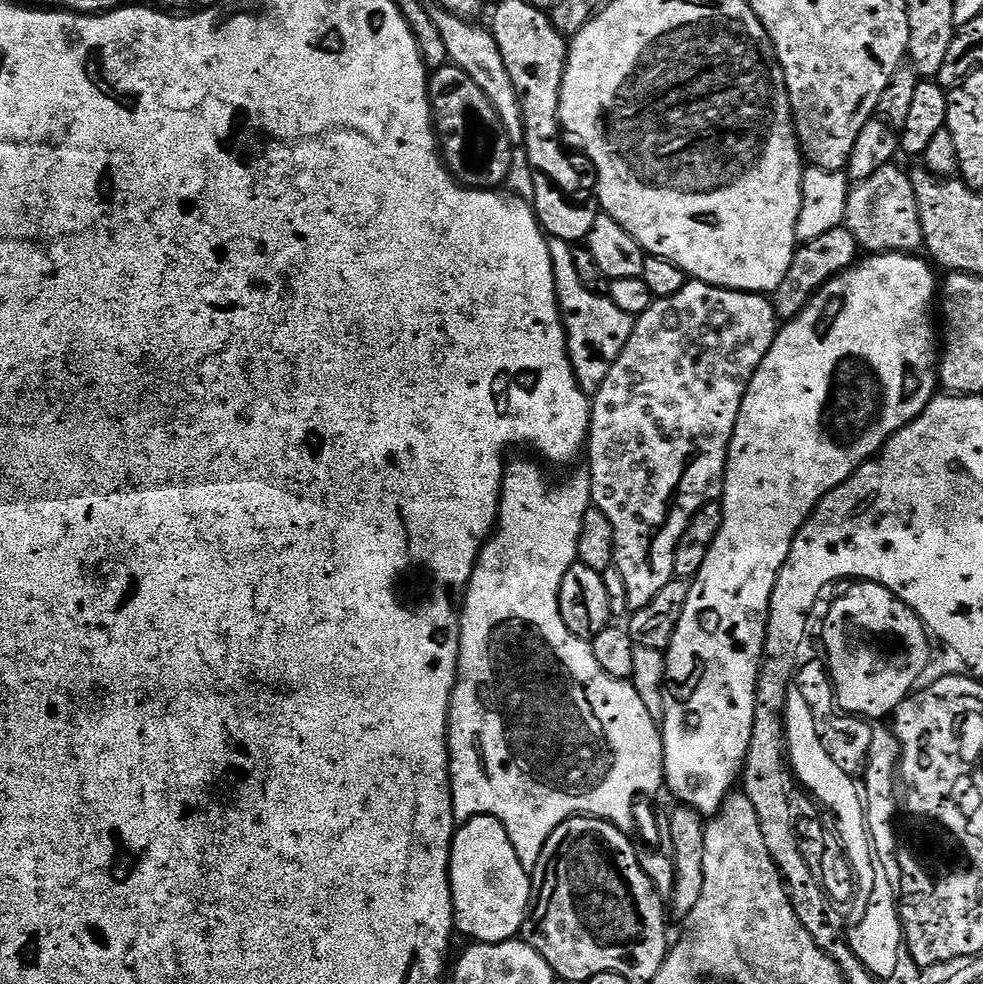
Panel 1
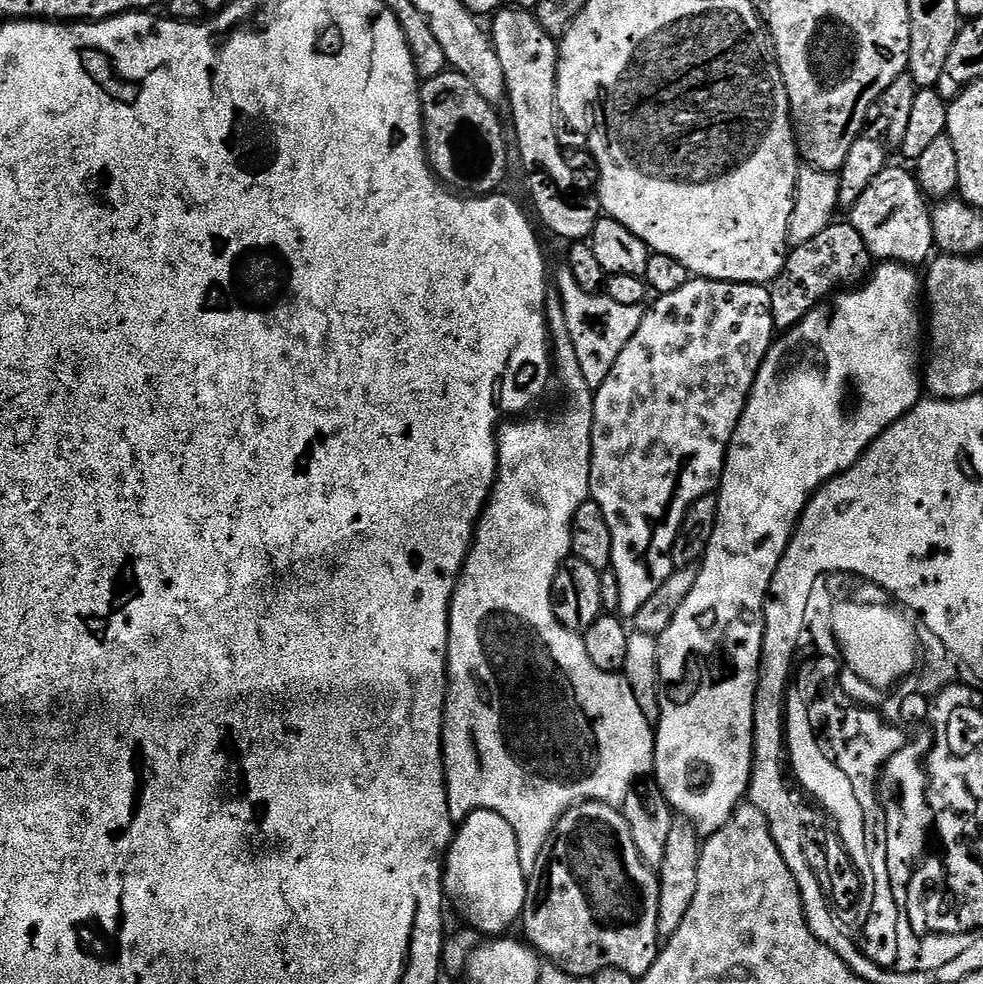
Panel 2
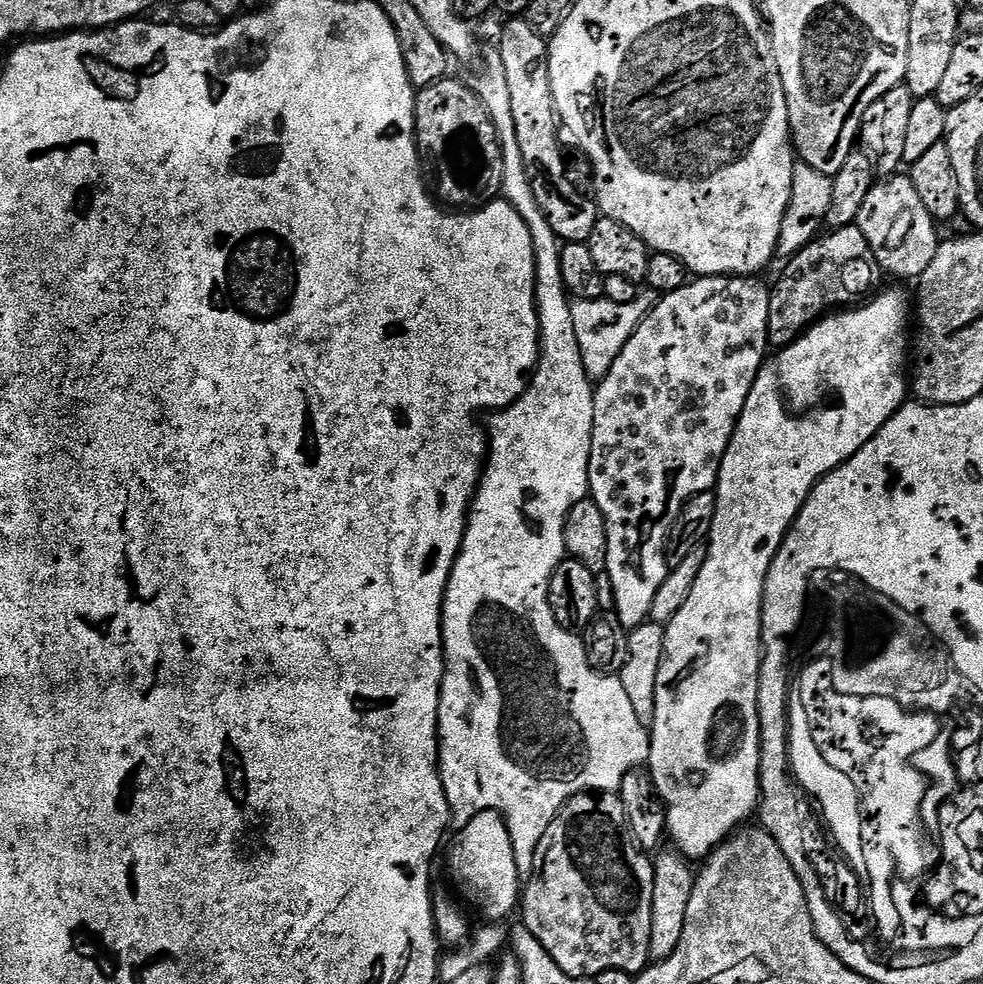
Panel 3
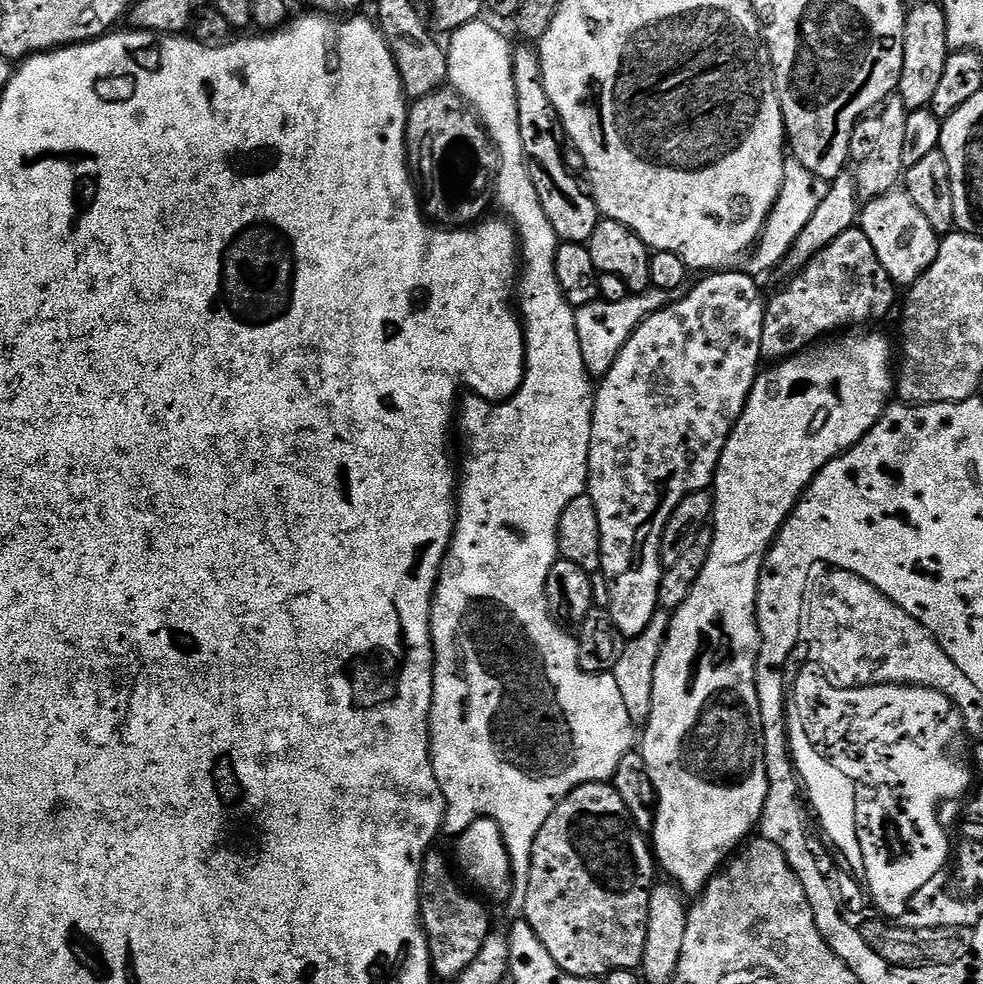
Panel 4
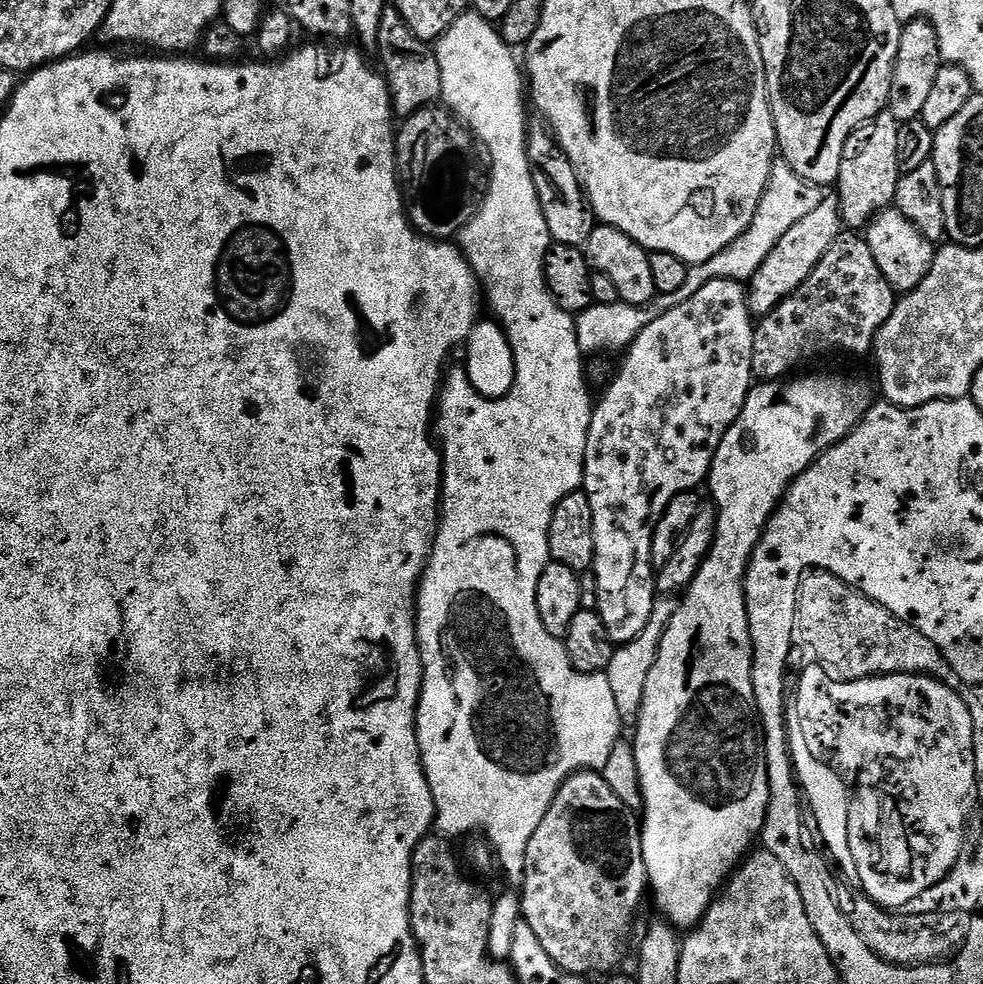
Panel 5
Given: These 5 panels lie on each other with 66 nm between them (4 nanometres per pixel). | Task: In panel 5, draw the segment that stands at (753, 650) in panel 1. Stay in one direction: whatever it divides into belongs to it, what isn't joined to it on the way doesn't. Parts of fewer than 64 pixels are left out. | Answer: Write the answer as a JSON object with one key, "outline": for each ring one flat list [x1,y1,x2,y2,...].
{"outline":[[804,376,801,380,785,378,779,382,760,382,748,391,746,402,740,411,740,417,726,430,722,442,712,459,712,469,708,471,707,487,712,487,711,503,718,509,716,514,716,537,712,543,704,565,698,570,694,582,683,593,684,601,675,605,670,622,664,631,660,649,656,655,654,666,650,670,650,678,646,678,646,690,640,707,640,718,634,725,636,740,634,747,638,758,638,778,640,793,644,799,642,823,640,824,640,841,642,842,642,858,646,862,648,882,651,891,656,891,656,904,660,907,659,915,669,924,680,930,691,930,700,923,708,907,712,905,718,889,736,871,738,865,749,855,753,847,752,839,759,837,764,831,764,819,768,813,770,786,768,785,768,755,764,753,765,730,760,722,760,711,754,698,752,685,752,639,748,625,748,611,744,597,744,576,748,573,748,563,752,560,752,551,758,546,760,535,768,519,776,512,777,507,789,486,798,479,827,448,833,448,842,438,846,438,860,424,860,420,868,413,874,403,874,397,860,380,851,380,848,376]]}

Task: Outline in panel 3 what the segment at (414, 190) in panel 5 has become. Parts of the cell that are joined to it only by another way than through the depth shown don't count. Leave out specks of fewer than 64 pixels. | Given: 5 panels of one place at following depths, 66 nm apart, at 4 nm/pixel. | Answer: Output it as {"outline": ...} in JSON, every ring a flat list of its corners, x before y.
{"outline":[[445,78,434,82,430,86,419,89,416,94,416,152,420,156,422,165,422,175,435,199,441,205,447,206,452,210,475,210,483,208,484,205,492,203,501,195,502,185,504,183,504,156,500,153,500,138,495,131,489,127,490,121,488,113,484,110,484,104,475,91,464,89,464,84,460,80,452,80,453,78]]}

